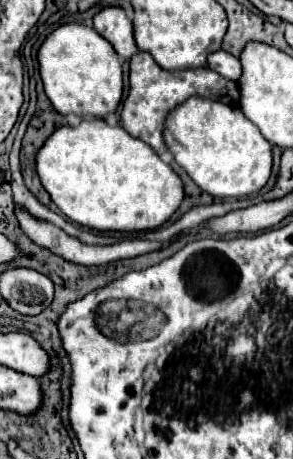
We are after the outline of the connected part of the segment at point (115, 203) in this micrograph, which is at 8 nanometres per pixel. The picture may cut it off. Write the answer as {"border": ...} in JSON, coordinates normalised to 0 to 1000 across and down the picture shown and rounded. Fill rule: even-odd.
{"border":[[[283,259],[263,277],[215,272],[147,312],[119,342],[119,368],[174,438],[242,481],[331,503],[509,503],[563,486],[625,438],[625,399],[611,381],[543,346],[543,338],[481,303],[454,303],[413,272],[372,272],[352,259]]]}

